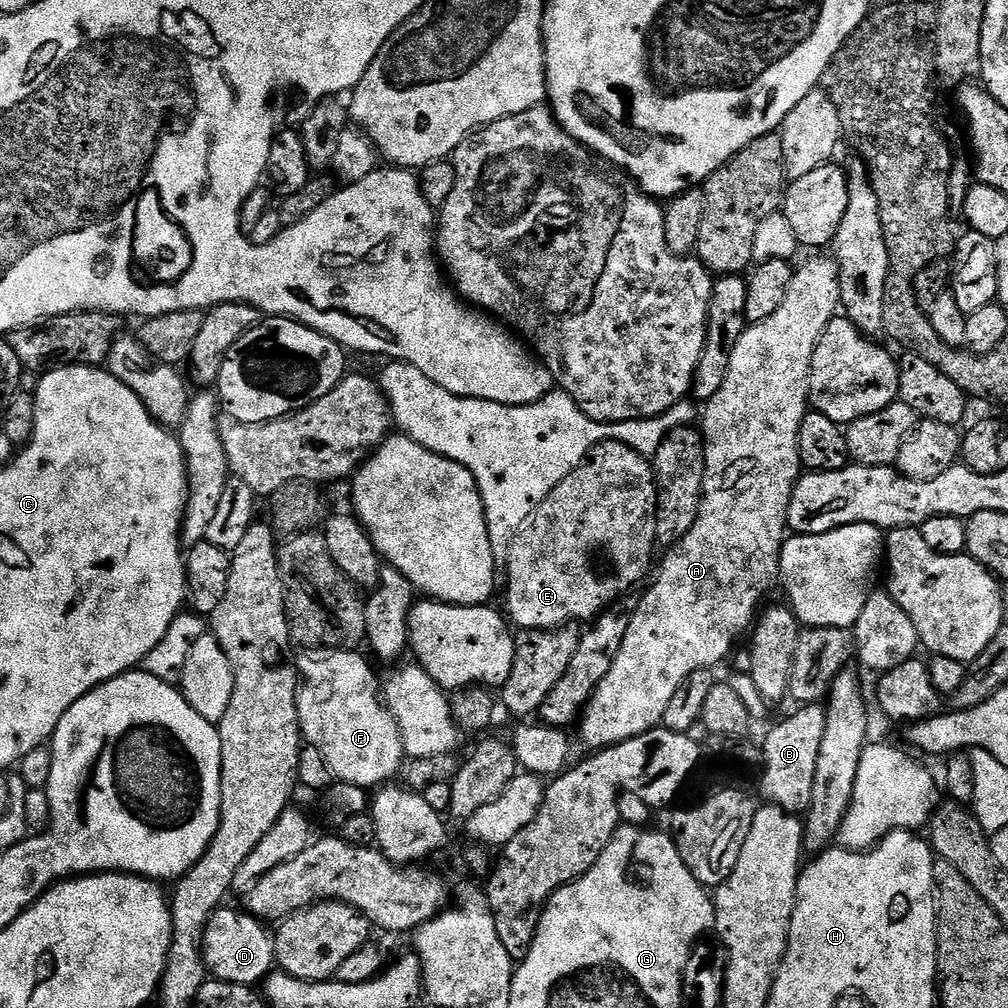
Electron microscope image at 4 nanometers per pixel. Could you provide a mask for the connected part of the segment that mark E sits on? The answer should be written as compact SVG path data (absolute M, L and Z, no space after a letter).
M603 440L588 451L588 457L522 522L518 534L514 534L514 542L506 549L507 619L520 630L555 630L580 622L576 620L591 622L615 601L627 597L635 584L649 579L653 571L652 551L657 548L655 467L649 457L638 454L630 446L617 440Z

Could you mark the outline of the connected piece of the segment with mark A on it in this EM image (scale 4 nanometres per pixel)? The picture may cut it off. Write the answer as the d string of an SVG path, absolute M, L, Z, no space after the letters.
M816 254L813 260L808 260L805 262L801 268L797 267L792 274L792 281L790 282L790 290L786 290L786 298L782 298L782 306L778 306L778 310L774 310L774 314L770 314L770 318L766 318L762 322L757 324L748 324L745 327L742 338L738 338L738 346L734 346L734 354L730 354L730 370L726 370L726 382L722 382L722 390L718 390L718 394L714 394L714 398L710 398L703 405L702 408L702 424L704 420L704 428L702 427L702 435L704 437L704 498L700 502L700 513L698 518L694 522L694 526L690 526L690 534L686 534L686 538L682 538L676 544L671 545L670 551L672 552L668 556L668 561L664 564L664 569L660 573L657 571L655 573L654 579L651 581L652 589L645 594L644 597L639 597L636 612L632 615L632 621L630 622L630 630L626 630L626 638L622 638L622 650L618 650L618 658L614 658L614 666L610 666L610 674L606 674L606 678L602 678L602 682L598 686L598 690L592 695L592 699L588 701L588 707L584 709L582 713L582 719L579 721L578 729L580 728L580 736L584 739L584 744L588 750L599 750L601 748L608 747L609 744L621 744L624 740L629 740L634 738L638 734L643 732L648 732L651 728L657 727L663 721L664 715L666 714L666 706L670 703L670 698L674 698L674 693L678 691L678 686L682 686L682 682L686 682L686 678L690 678L690 674L694 674L694 670L702 670L703 668L715 669L717 667L716 663L720 659L727 657L729 653L737 647L740 635L747 633L749 631L750 625L753 623L754 617L757 615L758 609L761 607L760 599L764 596L764 591L768 587L775 585L777 583L780 574L780 550L786 539L786 529L788 528L788 511L790 510L790 498L792 497L792 491L796 485L797 480L800 479L802 475L802 465L800 463L800 447L798 446L798 434L800 433L800 427L802 426L802 418L810 410L810 401L808 398L808 379L810 378L810 370L812 369L812 359L814 358L814 350L816 349L817 342L822 338L822 334L826 330L826 326L831 322L833 316L837 315L838 309L840 308L840 271L836 265L835 259L829 258L824 254Z

